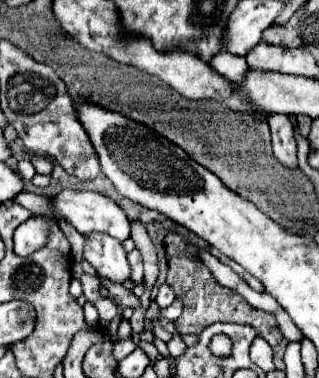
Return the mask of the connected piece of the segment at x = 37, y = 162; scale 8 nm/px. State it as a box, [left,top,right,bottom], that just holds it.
[32,156,54,174]

